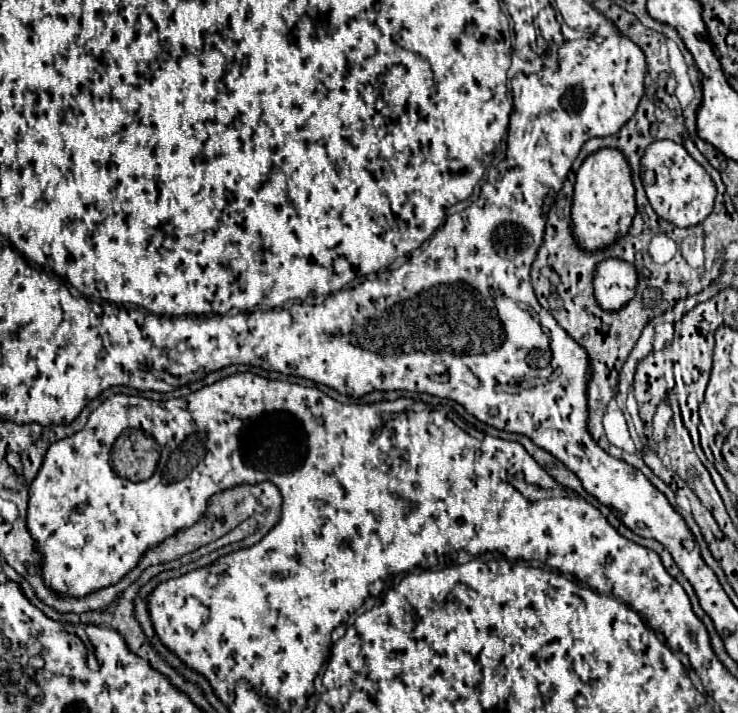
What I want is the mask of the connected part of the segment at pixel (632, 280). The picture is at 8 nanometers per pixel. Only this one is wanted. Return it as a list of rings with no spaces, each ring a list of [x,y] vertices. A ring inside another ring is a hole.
[[[607,258],[597,264],[593,278],[595,300],[607,312],[621,310],[633,300],[637,290],[637,268],[619,258]]]

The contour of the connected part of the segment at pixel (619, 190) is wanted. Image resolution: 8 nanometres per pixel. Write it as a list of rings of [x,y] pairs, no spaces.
[[[601,148],[589,154],[577,170],[575,194],[573,194],[573,234],[581,248],[593,252],[613,244],[619,236],[627,234],[635,216],[635,186],[631,180],[631,168],[623,152],[617,148]]]

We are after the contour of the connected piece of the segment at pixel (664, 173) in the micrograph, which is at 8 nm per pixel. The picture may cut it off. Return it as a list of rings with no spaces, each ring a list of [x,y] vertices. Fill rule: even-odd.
[[[668,139],[653,142],[646,148],[641,159],[641,170],[647,198],[657,216],[665,218],[667,222],[679,228],[689,228],[701,224],[709,216],[709,212],[713,212],[713,202],[717,196],[715,182],[681,144]],[[651,176],[655,176],[655,180],[651,180]]]

